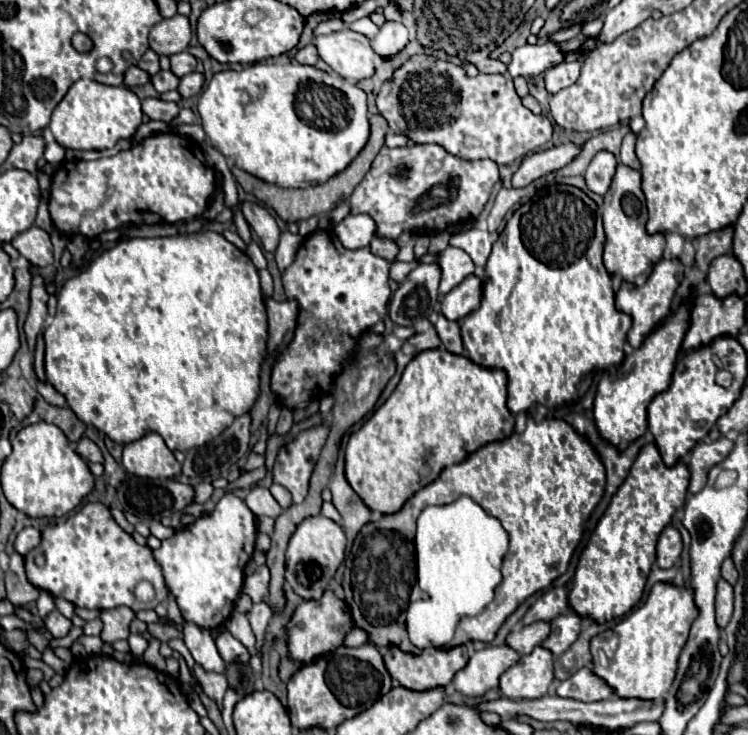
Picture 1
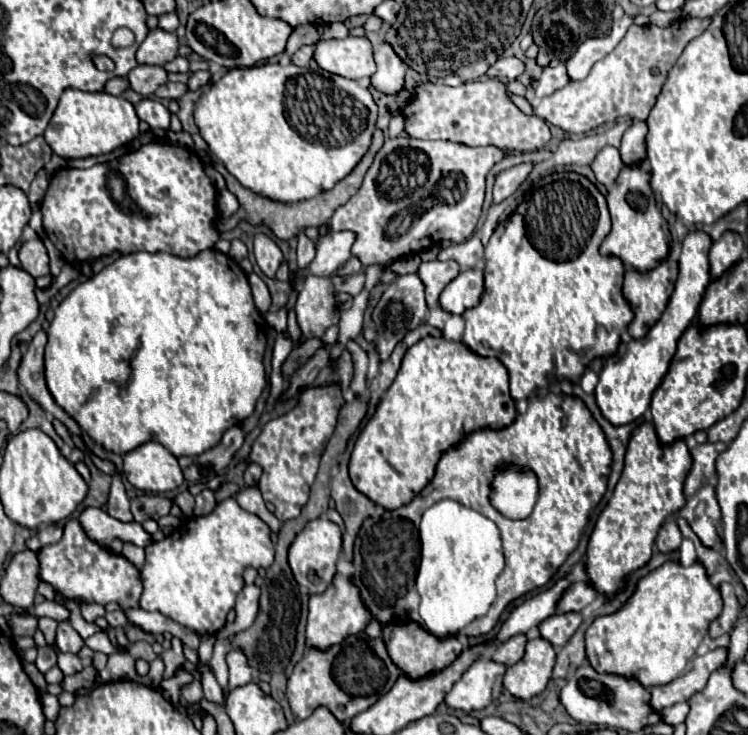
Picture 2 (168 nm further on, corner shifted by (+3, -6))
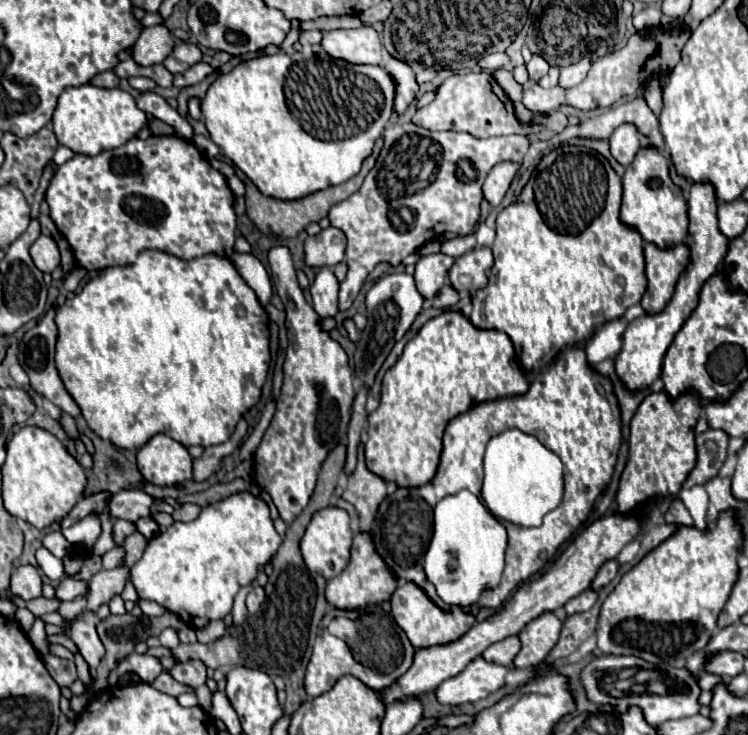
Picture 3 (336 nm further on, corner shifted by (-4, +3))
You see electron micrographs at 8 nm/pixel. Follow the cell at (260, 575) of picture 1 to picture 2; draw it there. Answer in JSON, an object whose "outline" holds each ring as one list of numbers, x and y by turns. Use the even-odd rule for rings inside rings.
{"outline":[[245,585,245,589,237,597,235,611,237,611,237,619,227,625,227,635,243,631,251,627,251,623,255,621,259,611,259,589,255,585]]}

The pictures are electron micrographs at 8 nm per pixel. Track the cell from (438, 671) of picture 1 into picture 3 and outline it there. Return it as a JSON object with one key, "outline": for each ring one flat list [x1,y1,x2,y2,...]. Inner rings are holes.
{"outline":[[398,584,398,588,394,590,394,594,390,598,390,604,392,604,392,616,394,616,396,624,406,632,408,640,412,642,412,646,416,650,456,642,476,624,476,620,470,612,456,612,456,610,444,612,444,610,440,610,438,606,434,606,428,600,428,596,420,588,416,588,416,584]]}

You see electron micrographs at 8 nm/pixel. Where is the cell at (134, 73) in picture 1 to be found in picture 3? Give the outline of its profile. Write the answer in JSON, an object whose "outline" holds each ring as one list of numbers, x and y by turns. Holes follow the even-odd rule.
{"outline":[[108,70,108,72,100,72,98,76,94,76,94,78,90,80,90,84,100,86,100,88,118,88,120,78,118,78,112,70]]}

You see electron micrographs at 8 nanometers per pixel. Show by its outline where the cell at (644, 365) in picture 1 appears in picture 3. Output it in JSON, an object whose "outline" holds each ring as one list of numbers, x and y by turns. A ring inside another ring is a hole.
{"outline":[[694,184,688,198,688,238,686,246,690,248,690,264,680,274,680,280,676,284,676,292,664,312,658,312,656,316,640,316,632,320,622,336,622,348,614,360,616,376,628,388,630,392,644,392,648,390,654,380,660,378,662,372,662,360,666,350,670,348,674,336,680,332,684,322,690,318,698,304,698,294,704,286,704,282,720,270,720,260,724,260,724,252,728,252,728,238,720,234,718,230,718,218,716,218,716,196,712,192,710,184]]}

